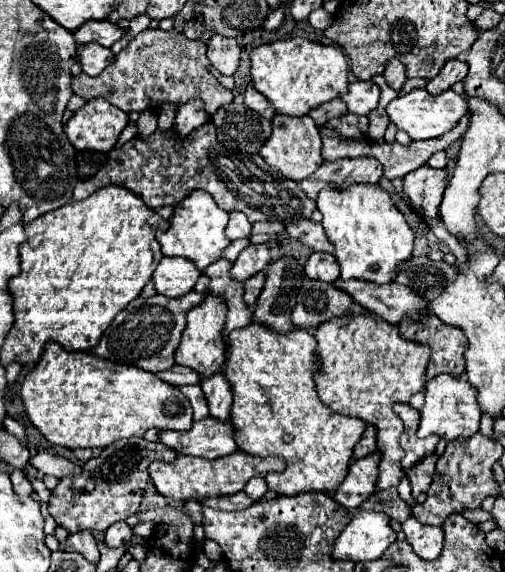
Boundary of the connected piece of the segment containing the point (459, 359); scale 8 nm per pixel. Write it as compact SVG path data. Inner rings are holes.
M433 313L423 321L423 325L399 325L399 335L405 341L421 343L431 347L431 361L427 365L427 379L441 373L459 377L465 371L463 353L467 349L467 337L461 329L445 325Z

